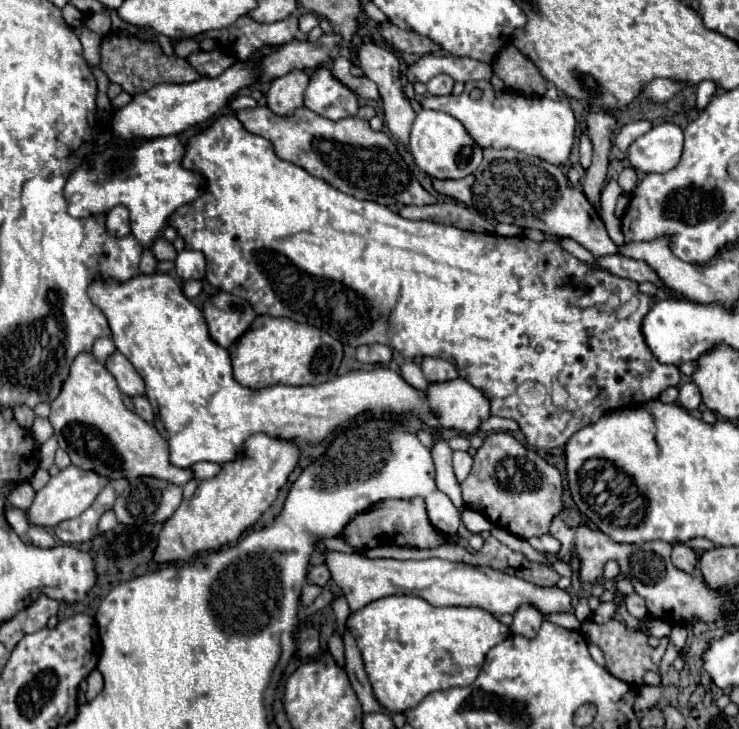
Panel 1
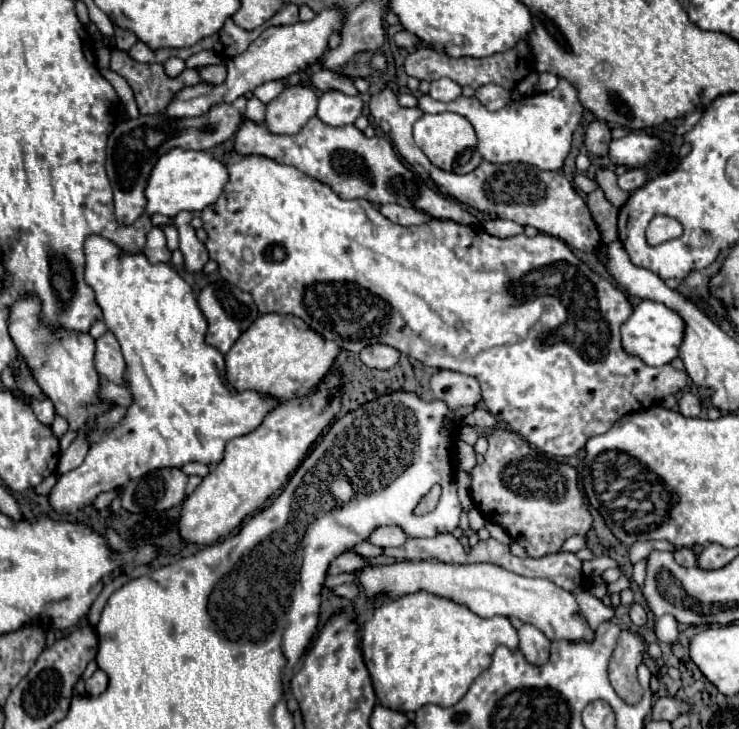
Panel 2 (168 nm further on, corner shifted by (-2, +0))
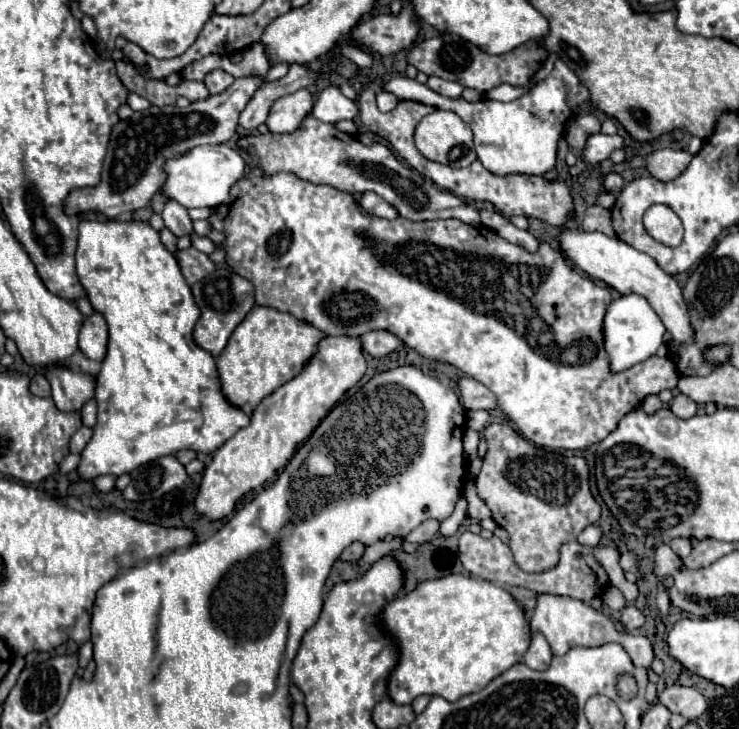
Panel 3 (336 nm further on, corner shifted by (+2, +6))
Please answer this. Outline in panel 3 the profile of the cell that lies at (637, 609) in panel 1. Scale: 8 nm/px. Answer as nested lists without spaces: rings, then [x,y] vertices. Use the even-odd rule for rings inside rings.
[[[627,605],[623,611],[621,611],[621,623],[625,627],[625,631],[635,631],[643,625],[643,615],[637,607],[633,605]]]

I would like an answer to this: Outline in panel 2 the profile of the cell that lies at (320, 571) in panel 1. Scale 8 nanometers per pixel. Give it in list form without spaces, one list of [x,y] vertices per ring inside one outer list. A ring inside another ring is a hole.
[[[347,551],[343,555],[339,555],[337,559],[333,559],[333,563],[329,565],[329,575],[339,575],[339,573],[355,573],[357,569],[361,569],[365,565],[365,559],[359,557],[355,551]]]

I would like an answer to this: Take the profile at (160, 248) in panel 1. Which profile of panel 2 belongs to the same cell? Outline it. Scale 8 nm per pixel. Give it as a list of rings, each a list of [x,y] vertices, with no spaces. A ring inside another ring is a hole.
[[[169,223],[165,229],[165,237],[167,237],[167,249],[175,251],[179,247],[179,235],[177,235],[177,227],[173,223]]]

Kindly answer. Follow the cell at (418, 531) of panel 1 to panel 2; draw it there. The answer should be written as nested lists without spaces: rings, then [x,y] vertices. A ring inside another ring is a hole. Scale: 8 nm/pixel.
[[[433,487],[433,489],[419,501],[419,505],[415,507],[415,515],[425,515],[425,513],[433,511],[433,509],[437,507],[437,503],[439,503],[439,495],[441,495],[441,487]]]

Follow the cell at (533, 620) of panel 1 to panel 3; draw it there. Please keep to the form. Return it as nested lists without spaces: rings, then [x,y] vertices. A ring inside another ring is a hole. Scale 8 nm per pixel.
[[[533,633],[533,639],[531,639],[531,645],[523,657],[523,663],[535,671],[545,671],[549,667],[551,659],[553,659],[553,653],[551,653],[547,639],[541,633]]]

